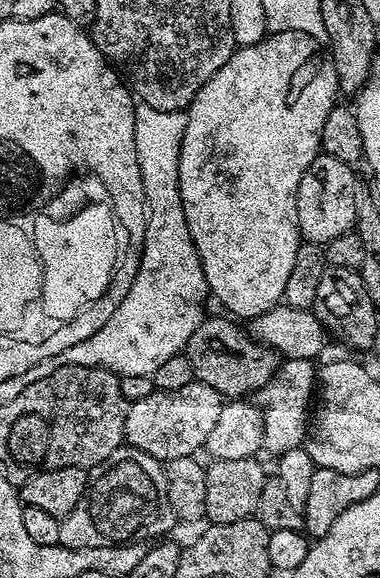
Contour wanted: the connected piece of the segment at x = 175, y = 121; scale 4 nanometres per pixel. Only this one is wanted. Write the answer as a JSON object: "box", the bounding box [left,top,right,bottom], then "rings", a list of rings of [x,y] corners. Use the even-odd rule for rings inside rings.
{"box":[20,104,208,385],"rings":[[[139,104],[134,111],[134,126],[136,127],[136,159],[140,163],[140,179],[144,183],[146,196],[146,234],[142,248],[142,262],[136,271],[136,279],[124,295],[124,303],[112,311],[112,319],[96,331],[88,339],[76,343],[76,347],[68,347],[55,357],[44,359],[36,363],[20,381],[22,385],[31,385],[40,379],[48,379],[52,371],[65,365],[79,365],[109,371],[115,375],[127,377],[128,375],[151,376],[156,367],[161,367],[167,359],[179,356],[185,350],[188,339],[192,339],[192,331],[200,327],[204,319],[202,304],[208,301],[208,290],[204,271],[200,263],[200,255],[194,246],[192,235],[188,231],[188,223],[184,219],[184,207],[178,190],[178,168],[180,167],[180,147],[186,130],[186,113],[183,111],[156,111],[156,107]]]}

